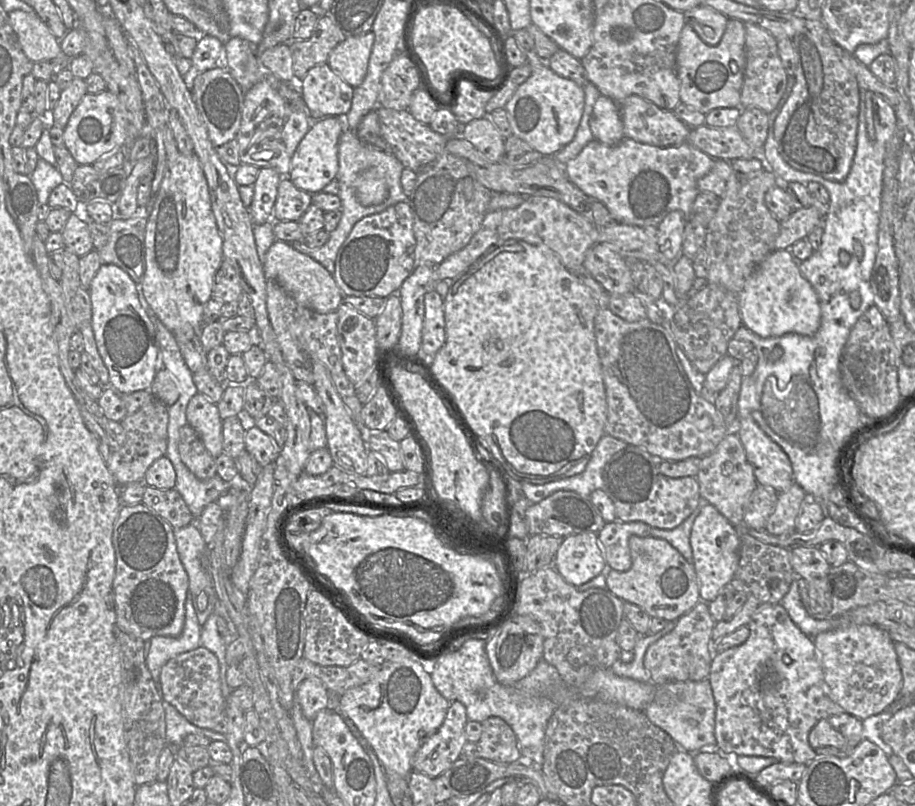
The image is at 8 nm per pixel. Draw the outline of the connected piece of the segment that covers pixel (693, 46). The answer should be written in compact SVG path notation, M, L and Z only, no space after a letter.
M728 19L724 34L715 46L705 43L692 24L685 25L676 51L681 103L703 114L714 109L740 107L745 66L745 23Z

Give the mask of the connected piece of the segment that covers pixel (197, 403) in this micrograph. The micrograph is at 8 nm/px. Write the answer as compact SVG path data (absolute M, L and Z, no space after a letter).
M202 394L194 395L186 409L187 424L200 436L212 456L222 454L222 425L216 403Z

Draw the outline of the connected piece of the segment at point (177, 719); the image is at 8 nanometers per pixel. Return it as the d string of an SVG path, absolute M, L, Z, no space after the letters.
M164 703L164 707L168 745L179 746L188 735L200 735L217 741L226 741L224 734L195 726L169 704Z

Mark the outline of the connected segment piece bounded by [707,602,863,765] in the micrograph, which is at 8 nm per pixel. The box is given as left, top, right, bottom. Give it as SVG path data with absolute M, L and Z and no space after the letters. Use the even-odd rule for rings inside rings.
M763 604L757 608L752 615L750 622L748 623L750 629L750 635L748 639L739 646L732 647L714 655L710 672L707 680L710 683L713 697L715 700L716 712L715 712L715 745L724 753L736 753L739 756L761 756L761 757L772 757L778 762L785 763L799 763L808 764L818 756L837 756L845 757L848 756L852 750L863 740L863 721L851 714L845 712L819 712L815 706L817 703L808 699L807 691L809 687L816 684L822 679L821 665L816 658L816 650L814 644L814 637L806 635L802 630L793 622L790 618L787 610L781 605L776 604ZM826 719L828 723L837 731L839 731L845 738L845 748L837 749L835 747L821 747L813 748L808 741L808 736L812 728L820 721Z

